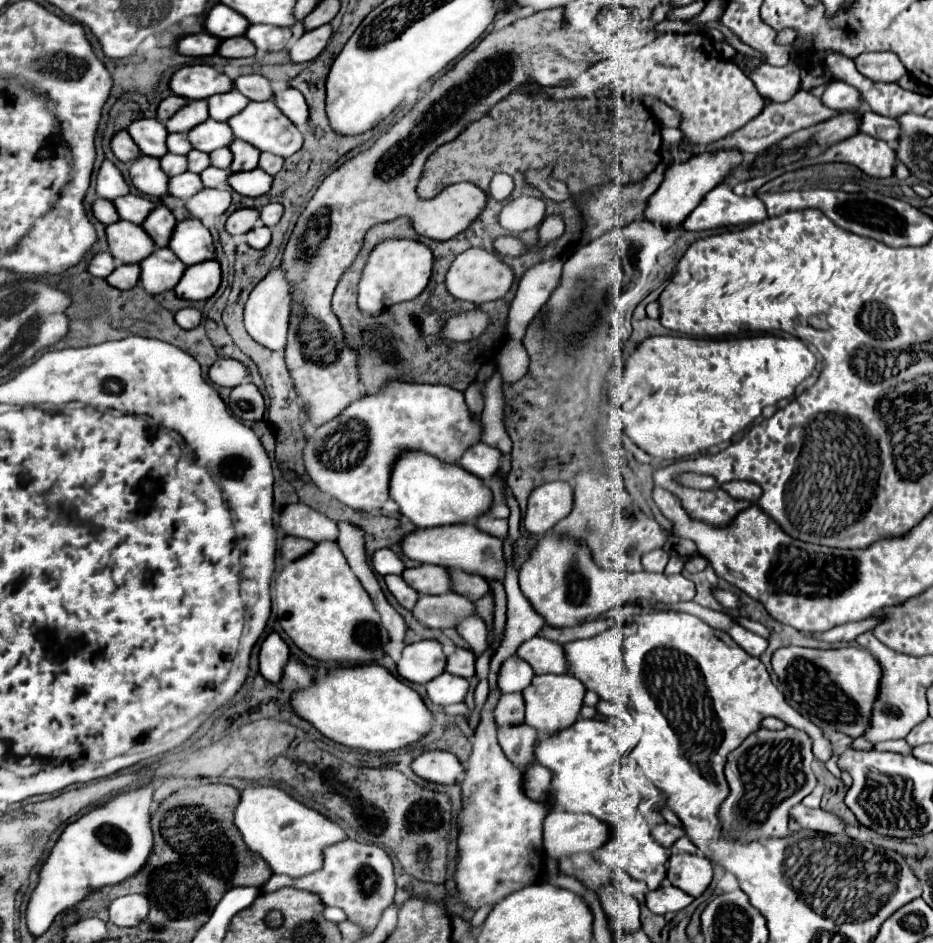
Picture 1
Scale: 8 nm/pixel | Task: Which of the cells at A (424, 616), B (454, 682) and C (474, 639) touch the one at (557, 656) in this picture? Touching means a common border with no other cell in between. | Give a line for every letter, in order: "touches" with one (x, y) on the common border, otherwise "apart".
A: apart
B: apart
C: apart

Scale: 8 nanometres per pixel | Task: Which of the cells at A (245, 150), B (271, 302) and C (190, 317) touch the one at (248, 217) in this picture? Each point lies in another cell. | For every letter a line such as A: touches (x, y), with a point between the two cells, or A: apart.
A: apart
B: apart
C: apart

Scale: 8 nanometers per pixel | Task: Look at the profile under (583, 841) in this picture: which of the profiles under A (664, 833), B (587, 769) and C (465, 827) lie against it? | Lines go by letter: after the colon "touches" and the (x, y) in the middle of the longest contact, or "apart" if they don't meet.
A: apart
B: touches (608, 828)
C: touches (542, 833)

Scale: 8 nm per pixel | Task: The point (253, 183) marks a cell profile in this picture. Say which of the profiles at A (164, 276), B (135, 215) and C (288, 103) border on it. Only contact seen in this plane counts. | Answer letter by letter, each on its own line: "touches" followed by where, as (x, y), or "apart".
A: apart
B: apart
C: apart

